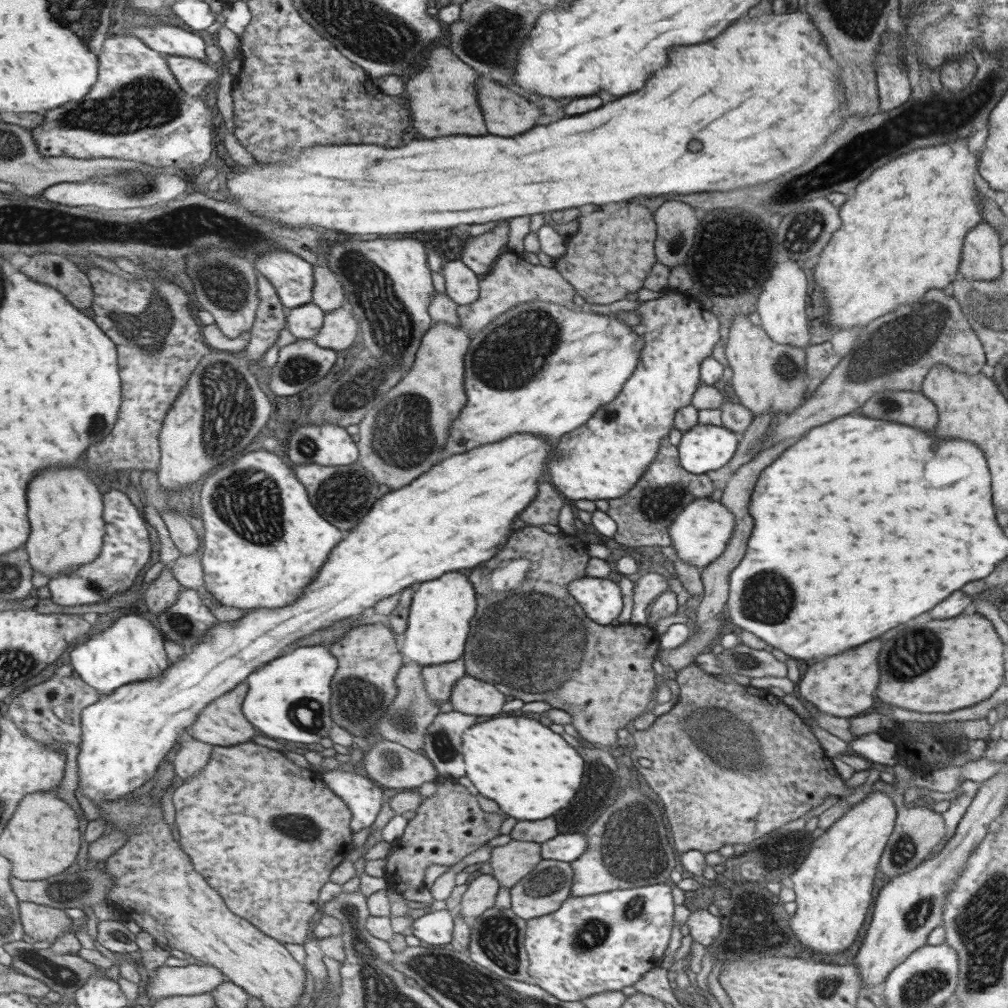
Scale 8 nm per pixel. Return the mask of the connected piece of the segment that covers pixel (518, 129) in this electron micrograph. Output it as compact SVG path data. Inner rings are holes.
M476 79L474 82L476 98L487 132L499 136L515 136L529 130L541 116L539 108L521 96L507 92L496 81Z

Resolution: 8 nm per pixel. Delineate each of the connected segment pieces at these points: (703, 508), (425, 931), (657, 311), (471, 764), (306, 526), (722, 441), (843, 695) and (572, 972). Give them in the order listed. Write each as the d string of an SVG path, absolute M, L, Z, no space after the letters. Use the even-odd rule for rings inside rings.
M696 498L686 504L666 528L671 541L670 546L674 549L676 557L698 570L709 565L725 552L733 536L735 524L734 515L720 501Z
M441 909L419 916L412 923L412 935L426 946L442 946L450 942L453 931L453 912Z
M667 291L664 295L643 302L633 307L635 314L639 316L639 324L634 326L635 334L647 342L642 346L639 356L639 370L635 370L635 378L623 386L623 394L599 414L593 414L579 429L560 437L557 441L557 455L550 456L550 462L546 468L551 476L551 482L559 492L563 492L569 500L607 500L622 497L639 480L639 476L645 472L647 465L653 460L659 440L667 437L674 426L674 414L684 406L690 404L692 394L699 384L699 364L707 358L719 340L719 326L717 318L709 312L709 309L701 308L701 304L695 300L687 300L687 296L679 291Z
M491 718L475 724L463 732L461 756L465 762L465 776L477 788L477 792L493 800L501 812L515 820L541 820L563 808L575 794L583 776L583 760L577 752L555 732L529 718Z
M269 450L249 452L233 464L217 468L206 478L199 495L205 532L202 565L206 588L226 607L250 611L293 604L305 594L303 588L310 585L311 580L317 580L329 554L343 540L344 531L327 522L311 504L309 492L299 480L296 469Z
M697 423L681 435L677 446L678 461L687 472L703 474L729 464L737 448L734 431Z
M883 638L867 642L867 646L857 646L849 652L839 656L831 656L807 668L801 680L795 684L794 692L811 703L819 713L835 718L859 716L859 712L873 706L873 694L879 682L879 668L877 668L877 652L883 644Z
M659 883L567 897L557 910L525 922L523 946L533 984L563 1002L632 986L651 970L671 936L671 888Z

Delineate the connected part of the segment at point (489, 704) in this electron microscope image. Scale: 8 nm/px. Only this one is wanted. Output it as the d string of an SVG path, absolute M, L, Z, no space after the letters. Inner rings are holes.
M463 676L451 688L449 702L453 711L473 716L495 716L505 704L505 696L495 686Z

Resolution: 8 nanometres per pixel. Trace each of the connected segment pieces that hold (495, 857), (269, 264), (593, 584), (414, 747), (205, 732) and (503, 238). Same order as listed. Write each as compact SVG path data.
M511 839L502 846L491 848L488 863L491 866L492 875L497 879L500 887L510 889L525 874L529 874L541 859L539 844Z
M289 251L260 254L255 262L259 274L265 275L278 290L283 305L289 309L313 303L314 264Z
M578 578L571 581L570 594L587 613L587 618L609 625L622 607L622 596L615 581L606 578Z
M404 661L394 679L395 687L398 688L395 702L391 702L389 710L383 714L379 726L376 727L376 732L382 736L382 739L395 742L399 746L404 746L417 753L422 752L423 735L426 728L435 719L435 716L440 714L437 703L429 704L428 694L423 690L423 678L419 676L421 668L415 662Z
M241 683L233 692L215 698L187 730L190 738L226 747L251 741L257 730L243 712L248 694L249 686Z
M502 222L495 228L491 228L489 232L485 232L480 236L470 237L463 244L460 261L466 263L475 274L484 276L493 268L493 262L499 256L501 246L505 246L509 233L508 224Z

